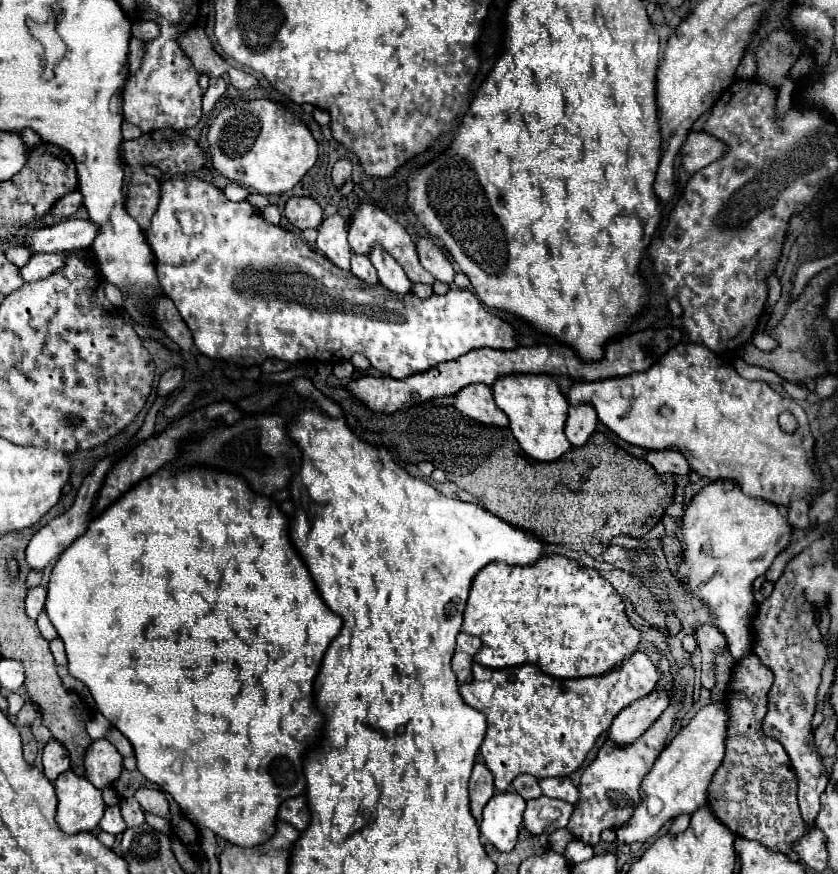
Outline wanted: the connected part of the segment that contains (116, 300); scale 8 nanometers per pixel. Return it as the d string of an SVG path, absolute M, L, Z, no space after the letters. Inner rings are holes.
M105 282L105 296L107 296L107 300L115 306L115 308L121 308L123 306L123 294L119 292L119 288L115 288L115 284L109 284L109 282Z

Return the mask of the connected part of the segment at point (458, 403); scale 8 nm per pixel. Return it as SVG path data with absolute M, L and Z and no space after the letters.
M471 384L463 388L455 396L455 408L461 410L461 414L483 422L491 426L507 426L507 416L499 412L497 404L493 402L491 388L485 384Z

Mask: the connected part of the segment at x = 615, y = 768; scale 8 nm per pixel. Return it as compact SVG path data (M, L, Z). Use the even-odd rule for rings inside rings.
M659 654L659 682L655 686L655 690L665 690L669 692L669 706L667 710L655 720L655 724L643 734L639 736L633 744L623 746L623 748L615 748L611 744L603 744L603 748L599 750L597 758L585 768L581 776L581 784L579 784L579 802L575 806L575 812L571 814L571 820L567 824L567 830L581 842L595 846L599 844L599 836L603 830L617 830L621 826L625 826L629 822L629 818L633 816L635 808L641 804L641 780L645 778L645 774L651 770L655 758L661 754L661 750L665 748L665 740L677 720L677 712L683 706L685 700L685 692L675 692L675 678L671 672L671 664L667 660L665 654Z

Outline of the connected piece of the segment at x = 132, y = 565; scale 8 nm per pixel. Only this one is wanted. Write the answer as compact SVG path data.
M173 466L161 468L91 520L87 532L55 562L47 586L45 610L65 644L69 674L89 688L97 710L133 744L137 770L161 790L169 792L195 826L205 826L227 842L245 848L271 838L279 804L305 792L301 760L321 728L321 716L313 706L313 678L327 646L341 632L341 618L327 608L303 558L291 544L289 524L291 520L281 512L279 504L269 496L257 494L243 476L211 466L189 466L183 470L173 470Z

